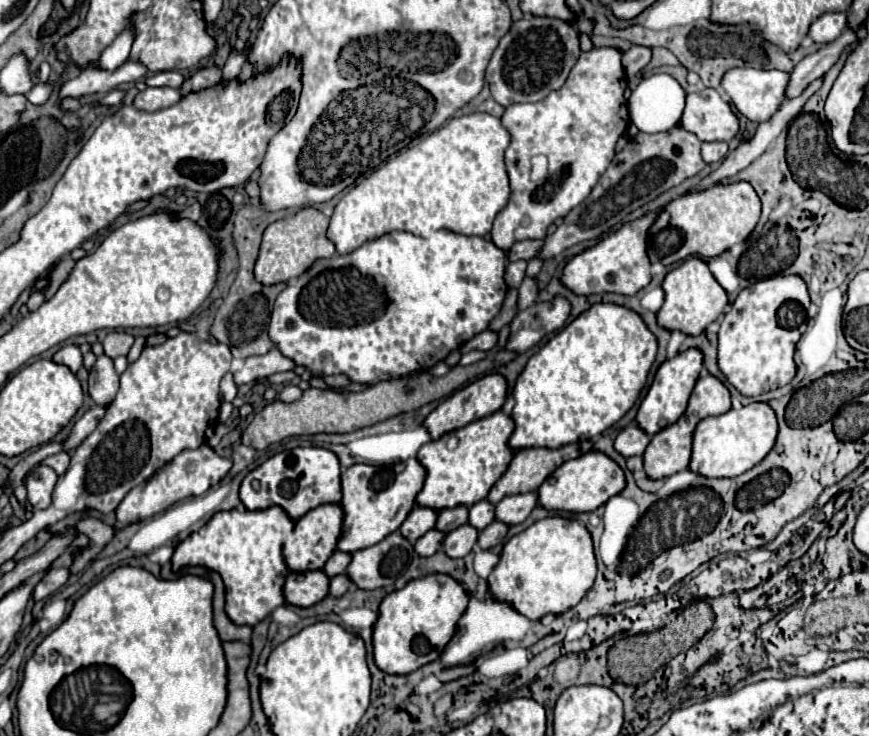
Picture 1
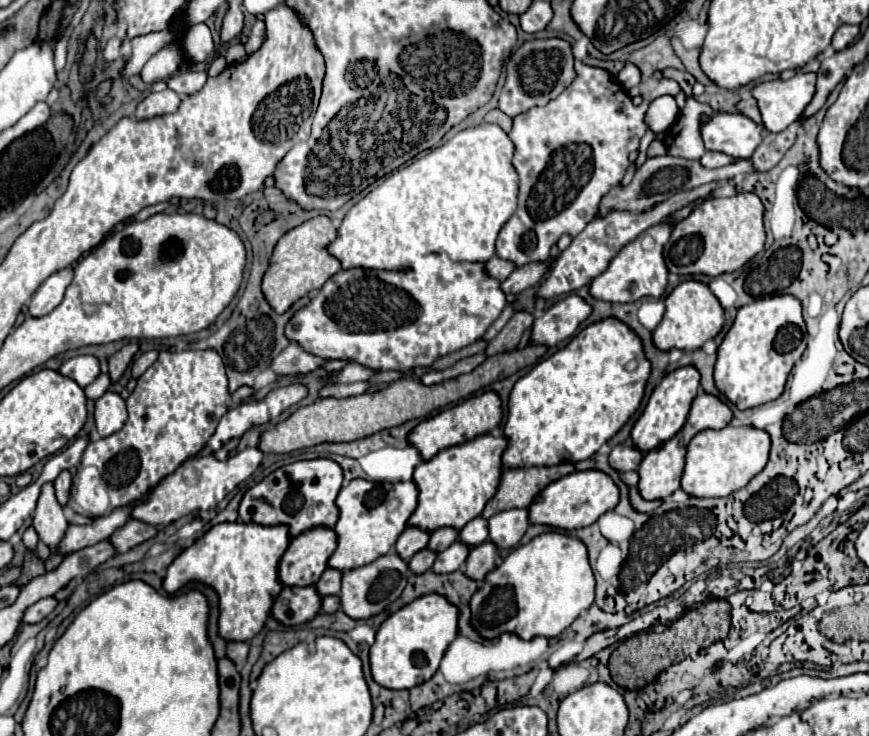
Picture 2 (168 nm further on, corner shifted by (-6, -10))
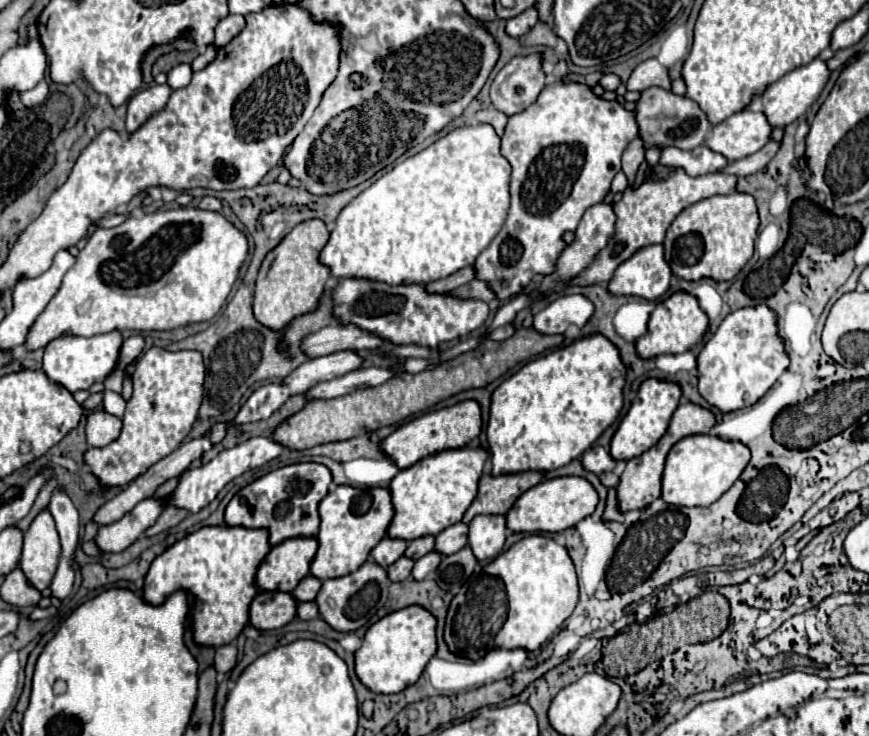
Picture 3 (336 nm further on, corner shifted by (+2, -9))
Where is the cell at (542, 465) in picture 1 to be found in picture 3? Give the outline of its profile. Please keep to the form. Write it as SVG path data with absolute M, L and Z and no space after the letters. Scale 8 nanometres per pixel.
M524 471L524 473L510 473L510 475L482 475L478 497L470 505L464 515L464 523L470 523L476 515L490 515L500 513L506 515L514 501L528 491L530 487L538 485L544 479L542 471Z

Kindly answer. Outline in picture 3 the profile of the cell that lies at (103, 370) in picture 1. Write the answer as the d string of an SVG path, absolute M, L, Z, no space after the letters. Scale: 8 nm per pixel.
M94 409L86 418L86 439L90 447L104 447L120 435L122 421L104 409Z

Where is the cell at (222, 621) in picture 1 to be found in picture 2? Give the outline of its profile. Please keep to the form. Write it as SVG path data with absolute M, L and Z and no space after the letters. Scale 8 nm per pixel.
M228 642L226 646L226 658L236 664L236 668L242 668L248 656L248 644L246 642Z

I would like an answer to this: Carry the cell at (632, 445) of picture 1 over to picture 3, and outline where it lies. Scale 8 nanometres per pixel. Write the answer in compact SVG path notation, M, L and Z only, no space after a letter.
M594 445L584 457L582 457L582 465L588 471L594 473L604 473L604 471L614 471L616 467L616 459L610 455L610 449Z

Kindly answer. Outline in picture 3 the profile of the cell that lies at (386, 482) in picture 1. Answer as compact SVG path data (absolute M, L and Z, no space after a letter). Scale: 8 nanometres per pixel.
M338 485L320 501L322 523L318 533L318 551L310 565L310 573L318 579L330 579L356 571L370 557L370 551L380 543L380 539L386 537L392 517L394 505L388 489Z

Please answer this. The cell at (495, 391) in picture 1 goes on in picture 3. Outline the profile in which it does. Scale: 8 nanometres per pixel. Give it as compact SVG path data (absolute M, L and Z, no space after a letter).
M474 399L460 401L452 407L444 407L432 413L424 413L420 417L414 417L412 421L400 425L392 435L388 435L382 441L382 451L398 463L400 469L412 467L420 459L438 453L442 449L460 449L466 447L474 437L478 437L482 431L482 411L480 405Z

